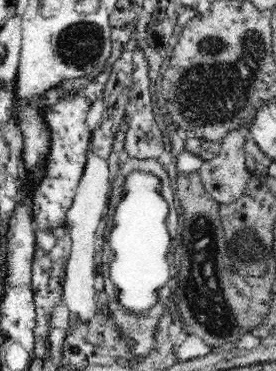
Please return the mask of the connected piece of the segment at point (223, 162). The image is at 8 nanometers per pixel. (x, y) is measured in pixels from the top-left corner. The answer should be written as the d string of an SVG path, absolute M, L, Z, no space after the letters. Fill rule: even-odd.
M246 126L235 128L220 141L220 151L210 161L202 161L198 171L204 190L220 205L241 196L252 173L246 165L244 144L249 138Z

